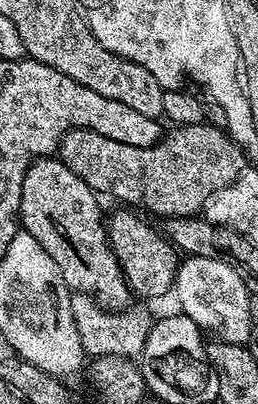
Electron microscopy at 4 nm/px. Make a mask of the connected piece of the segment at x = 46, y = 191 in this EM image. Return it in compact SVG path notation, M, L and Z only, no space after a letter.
M47 157L37 159L28 169L24 177L24 189L20 193L18 214L25 231L32 233L32 237L36 237L36 241L40 241L44 249L48 249L48 257L52 257L52 261L60 265L60 273L64 273L64 281L70 287L71 292L90 295L109 310L123 311L124 308L131 306L132 292L122 272L122 266L118 264L118 259L114 256L108 227L104 222L104 215L102 219L102 211L98 208L98 202L100 199L95 191L88 185L84 185L84 181L80 181L80 177L76 177L76 173L68 169L68 165L64 165L57 157Z

